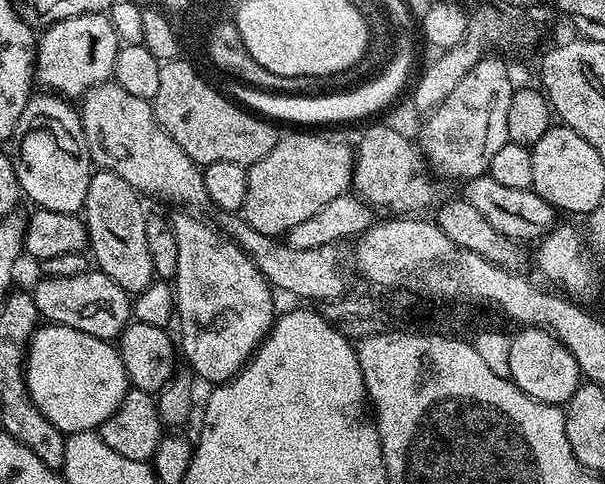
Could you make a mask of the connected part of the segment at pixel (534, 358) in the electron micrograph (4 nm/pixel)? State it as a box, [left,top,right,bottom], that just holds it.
[510,327,582,406]

